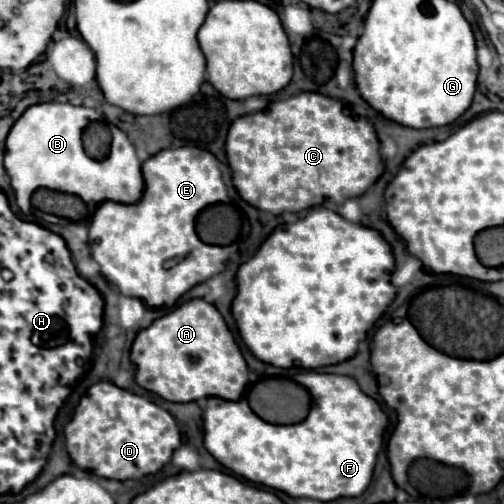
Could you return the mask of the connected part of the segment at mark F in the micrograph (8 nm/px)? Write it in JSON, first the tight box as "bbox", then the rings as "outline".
{"bbox":[203,372,389,502],"outline":[[[303,372],[303,376],[299,376],[299,384],[307,384],[313,396],[311,416],[307,416],[303,424],[267,424],[265,420],[259,420],[255,412],[251,412],[247,400],[231,402],[223,398],[207,398],[209,402],[205,406],[205,422],[203,422],[205,448],[235,474],[255,484],[287,492],[293,498],[313,498],[329,502],[337,498],[361,496],[371,484],[373,468],[383,444],[383,434],[389,424],[389,416],[383,412],[377,400],[367,396],[359,388],[359,384],[349,376]]]}

